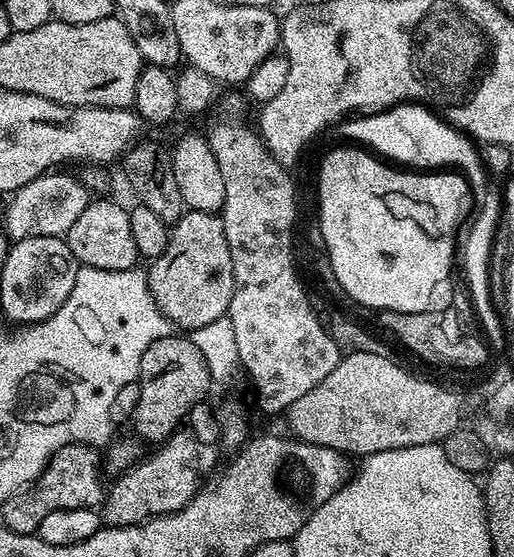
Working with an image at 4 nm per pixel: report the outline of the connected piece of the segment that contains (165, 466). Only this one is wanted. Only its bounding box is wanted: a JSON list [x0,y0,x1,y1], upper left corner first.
[103,429,199,527]

